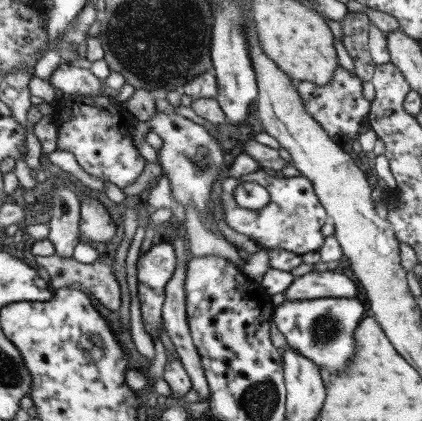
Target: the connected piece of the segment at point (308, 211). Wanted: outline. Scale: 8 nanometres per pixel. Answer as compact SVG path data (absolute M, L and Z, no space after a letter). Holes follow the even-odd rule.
M255 170L239 178L225 178L221 183L219 196L224 209L224 222L237 233L246 235L259 247L264 249L279 248L297 255L315 251L323 243L321 226L325 223L325 210L319 205L317 196L312 190L311 182L301 175L285 177L282 174L269 175L264 170ZM247 181L259 184L268 191L268 202L252 210L238 206L234 200L234 189L239 183Z

